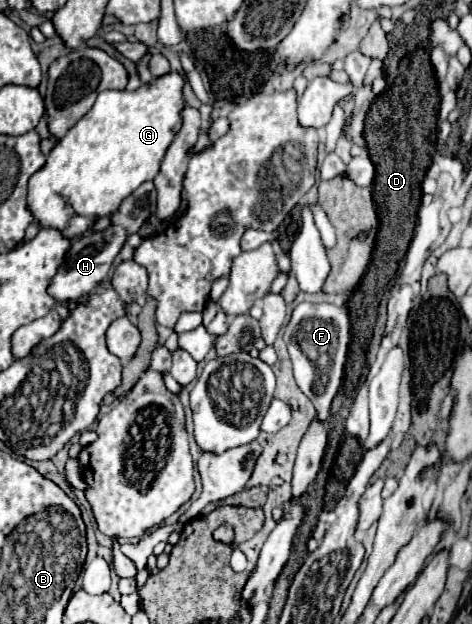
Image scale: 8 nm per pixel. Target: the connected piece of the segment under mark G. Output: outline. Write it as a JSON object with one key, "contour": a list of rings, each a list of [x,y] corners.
{"contour":[[[169,71],[161,77],[151,79],[149,83],[143,83],[135,91],[123,89],[99,93],[93,109],[67,131],[67,135],[49,153],[45,167],[29,179],[27,203],[41,227],[59,229],[65,237],[73,239],[85,233],[95,219],[109,217],[113,211],[117,211],[119,203],[127,195],[131,195],[143,181],[155,179],[155,175],[159,173],[159,163],[163,161],[167,147],[173,143],[181,127],[185,83],[185,73]]]}

